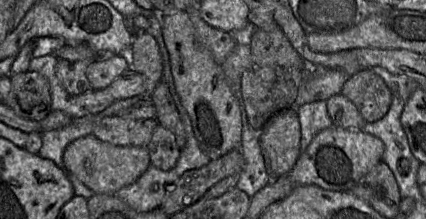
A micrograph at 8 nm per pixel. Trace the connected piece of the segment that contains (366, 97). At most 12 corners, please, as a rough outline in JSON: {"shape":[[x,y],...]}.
{"shape":[[372,69],[351,76],[341,94],[366,123],[383,118],[390,89]]}

